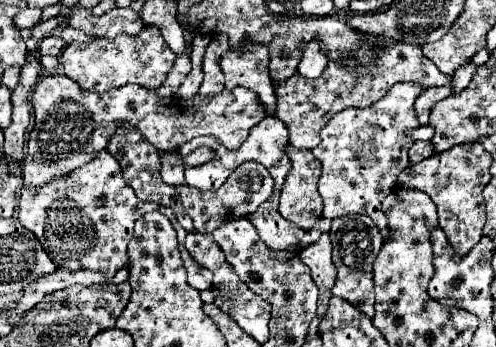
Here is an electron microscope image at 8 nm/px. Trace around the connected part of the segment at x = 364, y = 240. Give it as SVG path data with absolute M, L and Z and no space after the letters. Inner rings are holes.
M374 224L374 228L370 228L370 232L366 232L362 236L356 226L332 226L330 238L332 238L332 260L334 260L334 266L338 268L338 278L332 288L332 294L342 300L348 300L352 306L360 308L360 312L364 312L368 318L372 318L376 314L372 262L378 256L382 242L384 242L378 226Z

